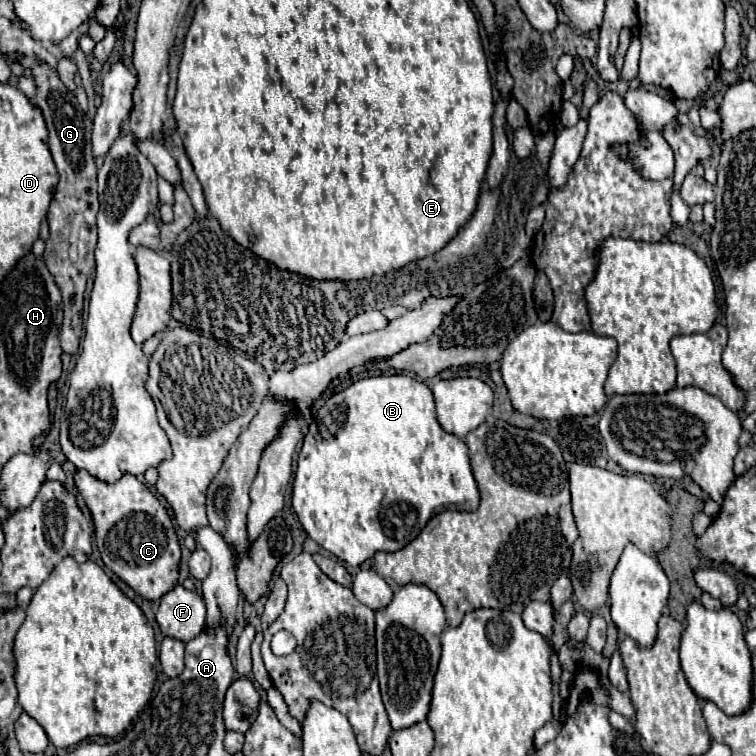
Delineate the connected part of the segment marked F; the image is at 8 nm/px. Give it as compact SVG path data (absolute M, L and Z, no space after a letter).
M175 585L161 597L155 617L163 635L187 643L205 629L205 603L199 593Z

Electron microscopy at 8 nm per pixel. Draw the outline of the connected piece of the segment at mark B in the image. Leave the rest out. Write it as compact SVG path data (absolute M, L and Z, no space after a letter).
M399 373L399 375L373 375L373 377L357 379L349 387L327 397L327 401L315 413L315 421L309 425L309 433L314 437L321 435L321 439L305 439L303 441L303 447L299 453L299 467L295 471L295 481L293 481L293 509L295 509L303 529L307 531L307 535L313 541L317 541L323 549L333 553L337 559L345 561L347 565L357 567L363 561L371 559L377 551L399 551L399 549L403 549L407 543L411 543L421 533L421 529L427 525L427 521L443 509L457 507L463 511L475 511L479 507L479 491L477 491L477 483L473 481L473 473L471 473L469 449L467 449L463 439L447 433L439 425L439 421L435 417L433 393L417 377Z

